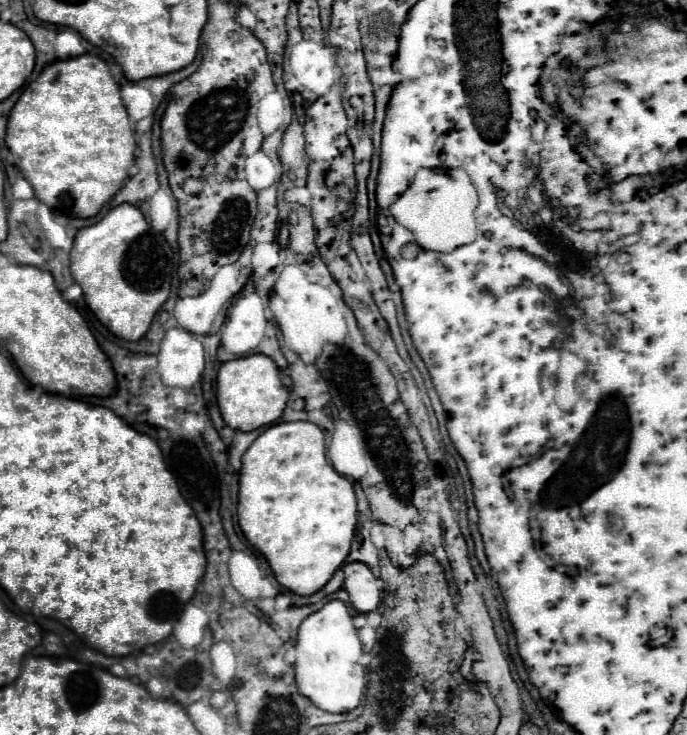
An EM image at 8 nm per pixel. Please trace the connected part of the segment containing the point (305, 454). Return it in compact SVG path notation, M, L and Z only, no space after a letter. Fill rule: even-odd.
M280 422L268 426L244 452L238 480L238 524L246 540L270 562L276 580L300 596L316 594L350 552L358 510L352 484L326 460L326 440L312 422Z

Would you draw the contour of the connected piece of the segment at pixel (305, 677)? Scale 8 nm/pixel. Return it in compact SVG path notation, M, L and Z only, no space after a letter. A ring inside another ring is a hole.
M332 600L318 612L310 614L298 630L296 640L296 686L300 694L312 700L314 706L326 712L352 712L360 700L366 684L366 672L360 666L362 646L358 630L344 602Z

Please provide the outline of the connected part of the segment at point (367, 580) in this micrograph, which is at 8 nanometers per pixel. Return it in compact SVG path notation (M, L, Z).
M352 562L344 566L344 590L350 594L350 604L358 612L372 612L376 610L382 590L378 580L370 572L370 568L362 562Z

